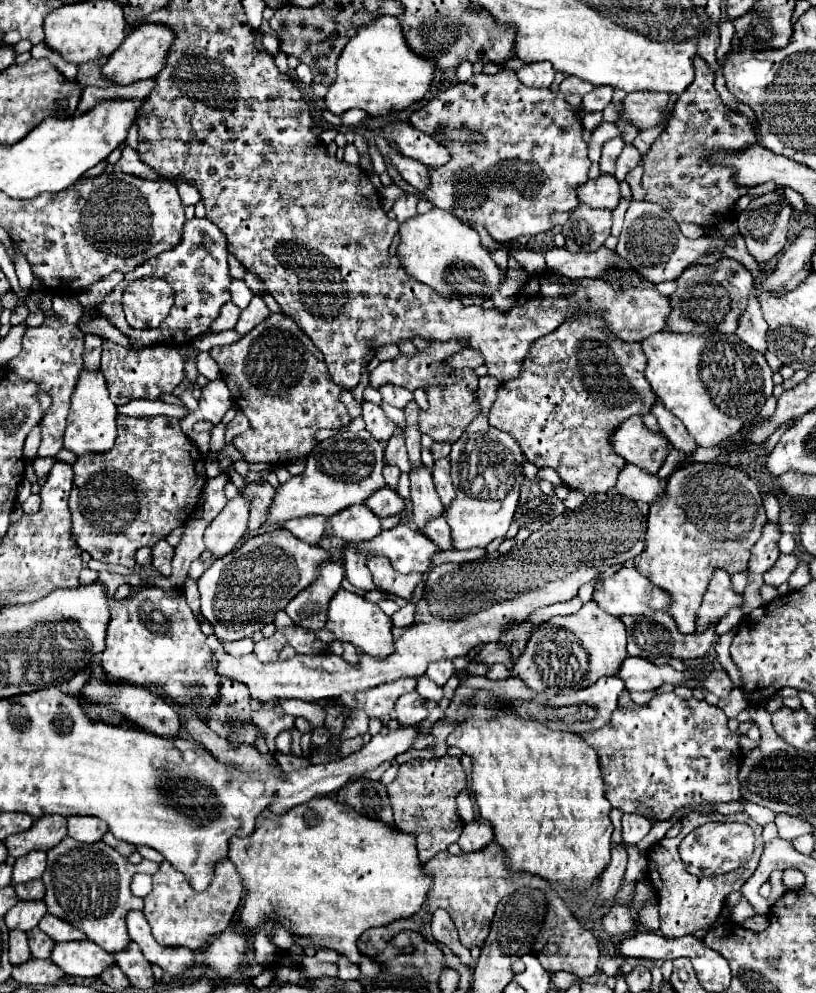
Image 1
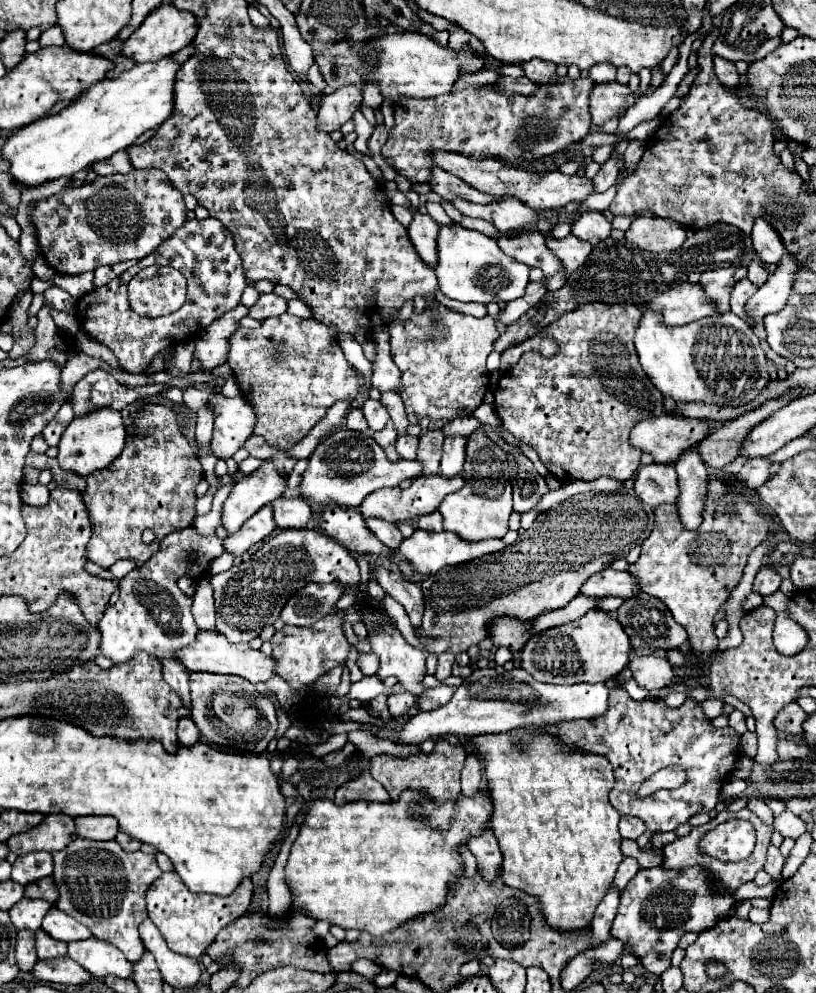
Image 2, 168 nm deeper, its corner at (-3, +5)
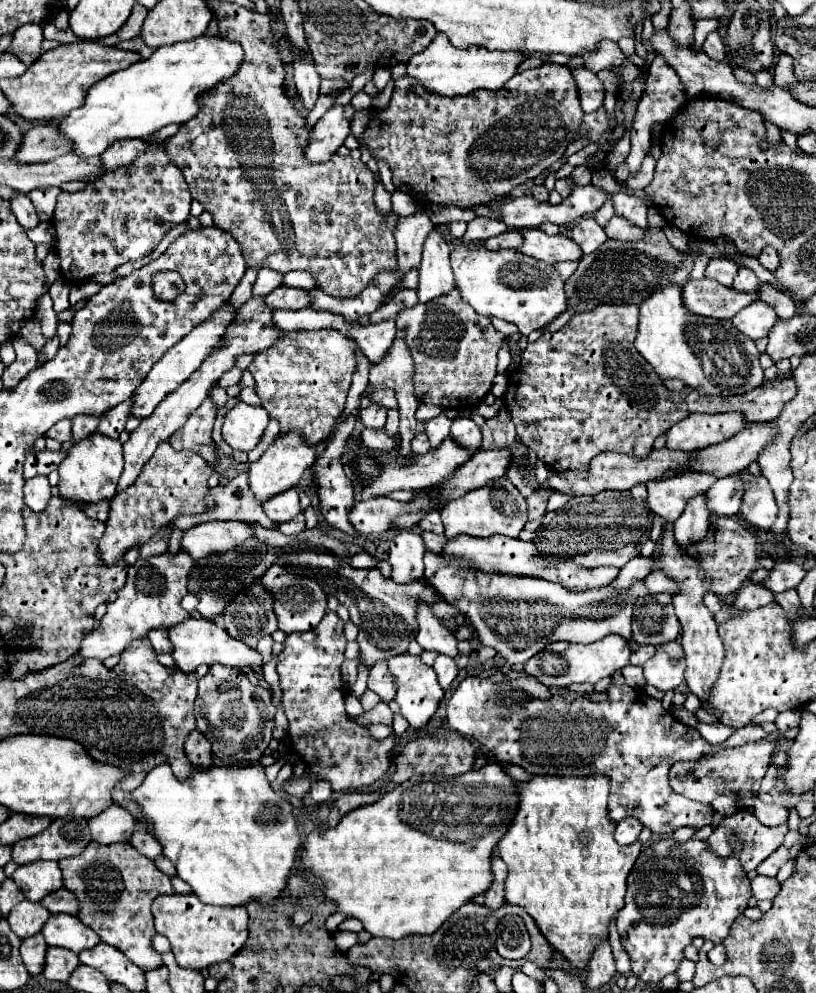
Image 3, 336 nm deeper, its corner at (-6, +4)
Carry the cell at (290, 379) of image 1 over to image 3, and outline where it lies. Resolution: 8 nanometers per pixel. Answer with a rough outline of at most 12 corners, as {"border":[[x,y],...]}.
{"border":[[291,331],[247,367],[281,435],[327,439],[353,347]]}

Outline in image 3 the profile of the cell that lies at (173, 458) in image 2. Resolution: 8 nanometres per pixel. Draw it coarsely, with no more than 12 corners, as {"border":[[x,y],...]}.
{"border":[[159,443],[109,499],[99,559],[205,513],[211,465]]}

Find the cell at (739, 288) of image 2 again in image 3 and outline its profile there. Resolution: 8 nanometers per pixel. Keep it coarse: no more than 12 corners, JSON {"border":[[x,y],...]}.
{"border":[[739,267],[733,287],[755,293],[759,279],[747,267]]}

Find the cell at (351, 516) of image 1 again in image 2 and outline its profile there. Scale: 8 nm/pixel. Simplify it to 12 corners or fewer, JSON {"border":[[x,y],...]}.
{"border":[[368,518],[378,540],[398,550],[404,536],[396,524]]}

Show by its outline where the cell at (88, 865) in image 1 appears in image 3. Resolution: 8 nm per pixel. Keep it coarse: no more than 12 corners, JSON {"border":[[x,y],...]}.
{"border":[[129,843],[63,859],[77,917],[143,971],[169,877]]}

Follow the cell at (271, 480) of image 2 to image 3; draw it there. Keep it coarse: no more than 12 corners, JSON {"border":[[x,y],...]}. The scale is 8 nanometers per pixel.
{"border":[[279,435],[249,467],[259,503],[299,483],[315,447]]}

